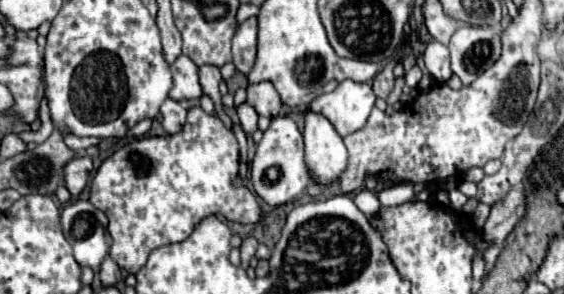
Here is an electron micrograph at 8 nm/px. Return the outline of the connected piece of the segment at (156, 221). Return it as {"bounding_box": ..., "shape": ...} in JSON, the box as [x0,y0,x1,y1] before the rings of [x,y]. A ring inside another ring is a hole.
{"bounding_box":[91,107,261,273],"shape":[[[201,107],[189,109],[183,131],[165,137],[139,137],[127,141],[111,157],[107,157],[97,169],[97,177],[91,183],[91,203],[99,207],[109,219],[109,233],[113,237],[111,257],[117,265],[129,273],[137,273],[153,249],[179,243],[187,239],[201,219],[209,215],[223,215],[239,223],[257,223],[261,207],[255,195],[243,185],[233,185],[239,169],[239,145],[219,117],[207,115]]]}

